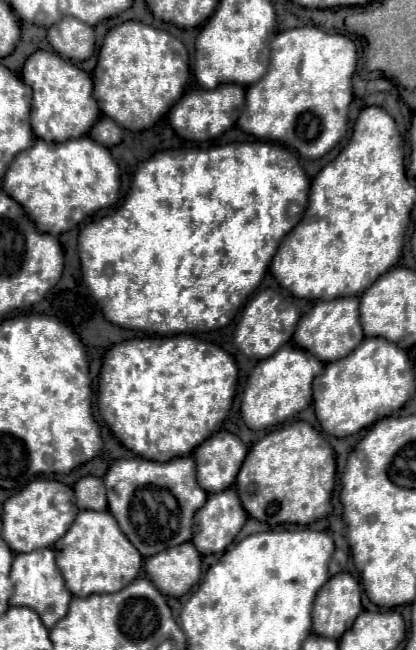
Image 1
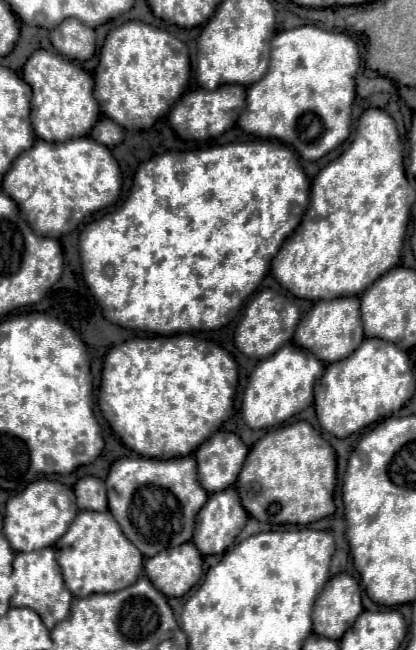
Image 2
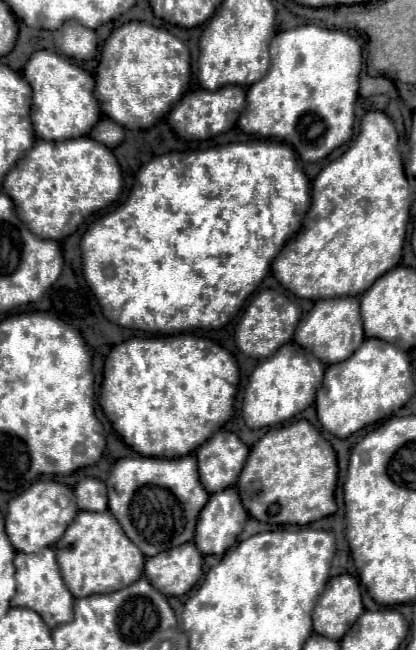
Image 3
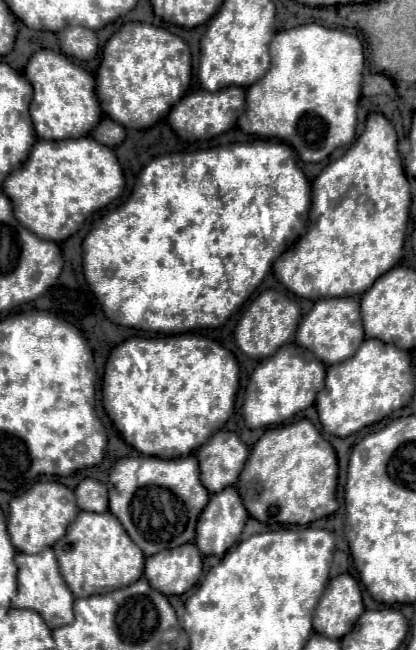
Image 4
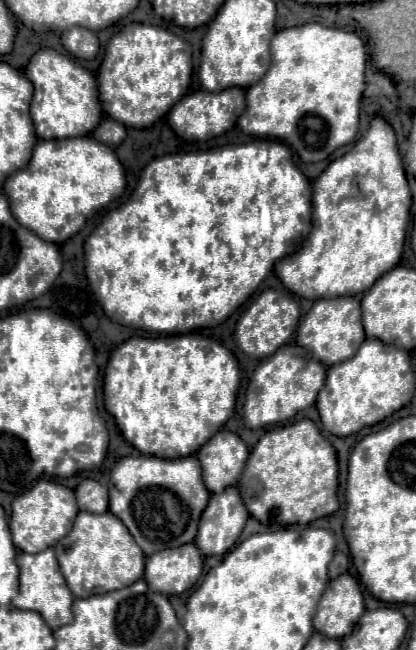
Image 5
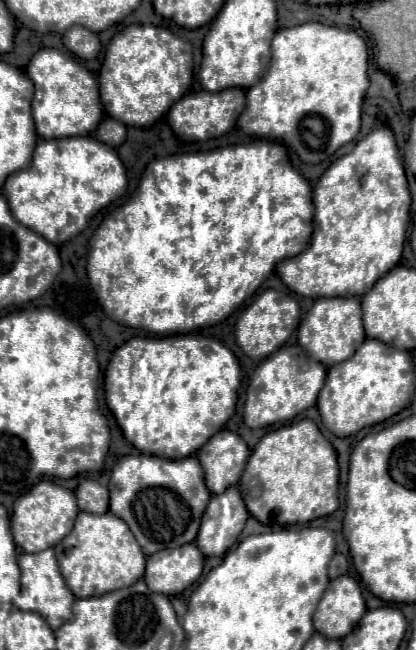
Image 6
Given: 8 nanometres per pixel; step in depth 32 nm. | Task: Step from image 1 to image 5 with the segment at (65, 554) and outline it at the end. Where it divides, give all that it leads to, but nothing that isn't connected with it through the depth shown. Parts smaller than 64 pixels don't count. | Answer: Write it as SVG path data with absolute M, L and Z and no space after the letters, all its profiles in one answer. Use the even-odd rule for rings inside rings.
M78 512L72 530L54 546L54 552L60 572L76 598L126 588L144 574L144 552L140 552L140 546L132 540L132 536L128 536L128 530L120 524L120 520L116 520L116 516L112 516L112 512Z

